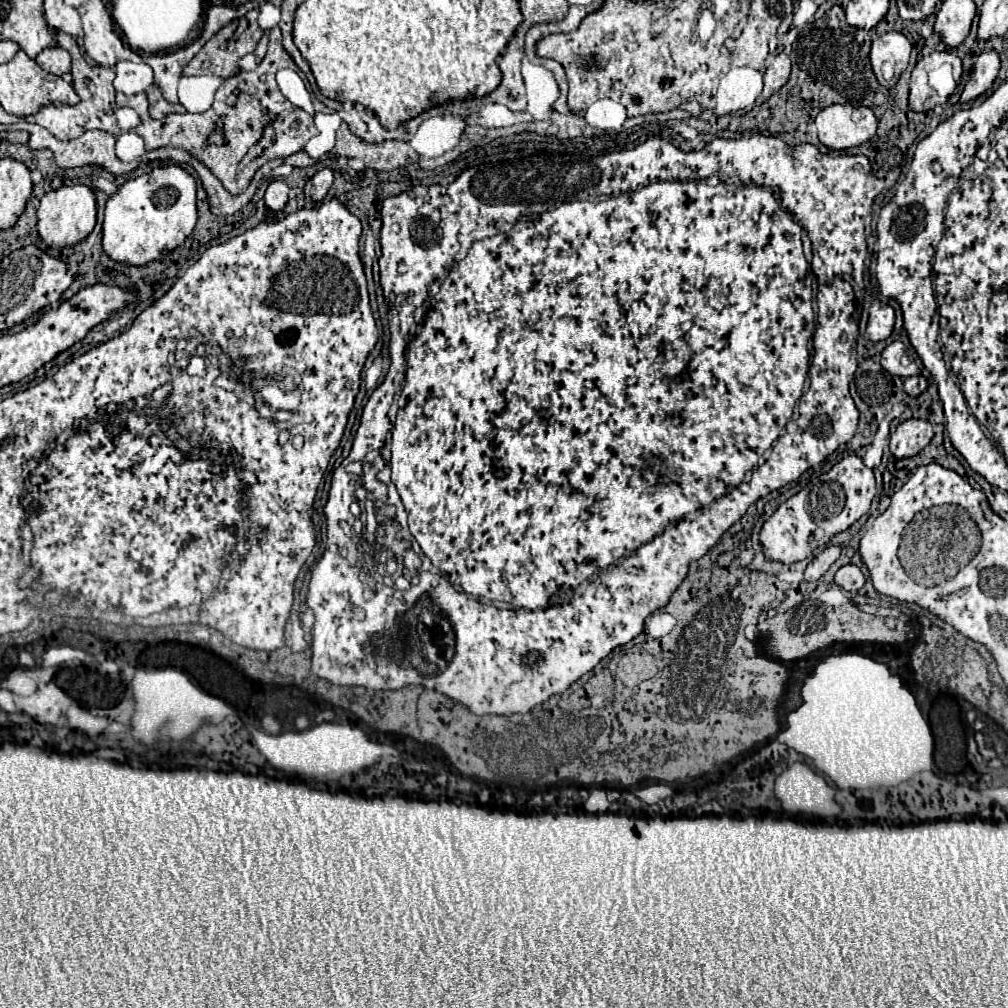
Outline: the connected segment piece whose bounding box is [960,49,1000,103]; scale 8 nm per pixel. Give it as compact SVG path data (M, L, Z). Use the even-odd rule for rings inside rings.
M984 49L974 63L974 69L970 73L970 79L964 85L964 91L960 95L960 101L970 101L976 99L978 95L982 95L986 89L992 87L996 75L1000 69L1000 55L992 49Z

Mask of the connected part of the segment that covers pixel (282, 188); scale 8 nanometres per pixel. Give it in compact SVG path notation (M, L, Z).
M272 181L266 189L266 195L264 195L264 201L266 205L272 209L272 211L282 211L286 201L288 201L288 185L284 181Z

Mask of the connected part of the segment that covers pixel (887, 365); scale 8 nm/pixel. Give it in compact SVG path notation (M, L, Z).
M892 341L884 351L882 351L882 367L896 377L910 377L910 375L918 375L918 367L914 361L908 359L906 347L902 341Z

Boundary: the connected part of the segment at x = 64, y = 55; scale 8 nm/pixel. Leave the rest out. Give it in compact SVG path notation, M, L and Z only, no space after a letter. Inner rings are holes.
M50 47L50 49L44 49L38 53L36 57L36 63L52 73L52 75L64 75L64 73L70 73L70 55L66 49L62 47Z

